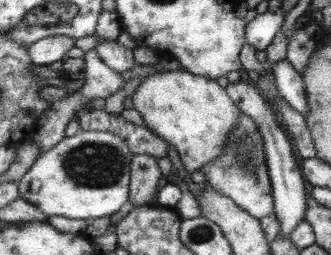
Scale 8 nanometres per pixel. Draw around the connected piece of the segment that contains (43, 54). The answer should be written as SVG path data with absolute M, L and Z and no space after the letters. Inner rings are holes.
M53 35L39 39L29 47L30 57L37 65L50 66L55 61L65 60L68 51L75 46L75 39L67 35Z

